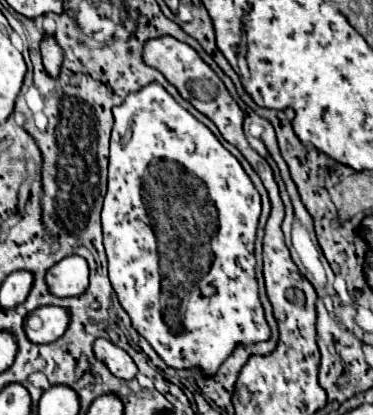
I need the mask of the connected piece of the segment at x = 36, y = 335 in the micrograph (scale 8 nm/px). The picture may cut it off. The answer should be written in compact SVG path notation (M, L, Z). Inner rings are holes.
M42 306L36 308L26 322L26 338L32 344L50 344L58 340L66 328L68 328L68 312L60 306ZM28 322L36 322L34 328L30 328Z

